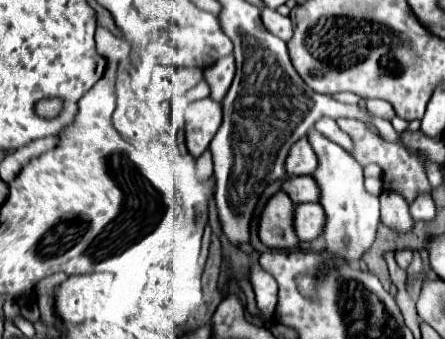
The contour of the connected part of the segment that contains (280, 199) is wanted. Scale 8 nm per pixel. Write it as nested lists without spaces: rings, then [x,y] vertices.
[[[276,192],[264,206],[258,222],[258,238],[268,248],[296,248],[298,238],[292,226],[294,204],[284,192]]]

